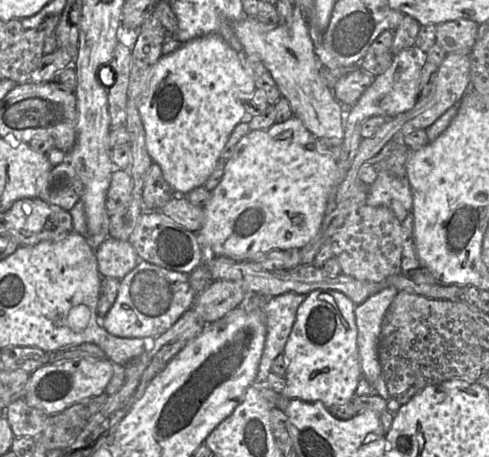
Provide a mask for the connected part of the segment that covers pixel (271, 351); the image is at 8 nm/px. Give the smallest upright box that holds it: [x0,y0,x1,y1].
[252,292,307,385]

